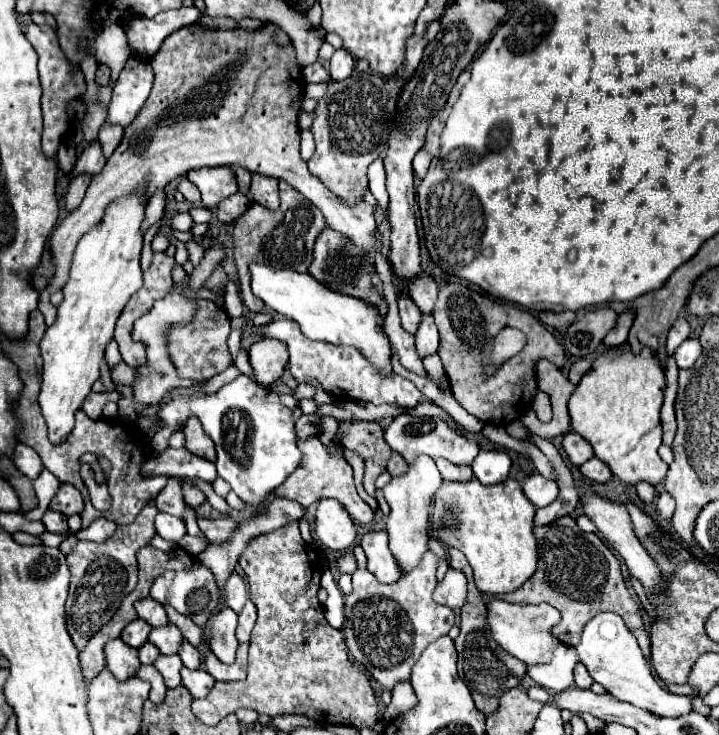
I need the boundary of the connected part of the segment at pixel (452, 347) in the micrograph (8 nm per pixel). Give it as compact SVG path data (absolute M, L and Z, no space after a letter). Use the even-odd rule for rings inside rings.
M461 282L443 284L439 288L439 296L433 308L433 318L441 336L437 352L441 356L447 378L451 382L453 396L469 414L473 414L485 424L505 426L531 408L537 390L535 362L539 358L547 358L555 362L559 368L563 366L563 358L565 358L563 346L549 332L549 328L545 328L535 316L531 320L531 314L521 306L493 300L473 290L467 284ZM505 326L525 332L527 344L519 354L515 354L515 364L503 364L503 368L497 370L495 376L485 376L481 374L481 364L489 360L493 338Z

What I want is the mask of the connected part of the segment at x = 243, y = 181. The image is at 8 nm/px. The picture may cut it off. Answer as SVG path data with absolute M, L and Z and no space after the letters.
M235 168L235 176L237 176L237 184L239 184L239 192L247 194L249 186L251 186L251 172L243 170L243 168Z

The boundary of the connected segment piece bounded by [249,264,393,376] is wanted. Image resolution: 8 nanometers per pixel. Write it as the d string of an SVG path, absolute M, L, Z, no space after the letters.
M251 264L251 288L257 298L271 310L299 322L301 332L311 340L325 340L335 346L355 346L383 376L391 376L391 342L383 332L383 316L375 306L359 302L347 294L327 290L311 274L299 274L295 270L275 270L263 264Z

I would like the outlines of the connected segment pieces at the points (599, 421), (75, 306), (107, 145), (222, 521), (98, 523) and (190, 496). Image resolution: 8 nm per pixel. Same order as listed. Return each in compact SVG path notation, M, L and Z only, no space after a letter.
M643 346L639 354L609 348L593 362L569 398L573 432L589 440L595 456L607 462L613 476L627 484L645 480L655 486L667 476L669 464L665 464L657 452L663 438L661 406L665 386L661 358L651 348Z
M145 188L135 190L127 198L119 198L111 202L105 210L103 220L93 226L77 244L73 254L71 274L67 284L63 286L63 302L57 308L57 320L47 328L41 340L41 356L43 356L43 384L39 392L39 406L49 426L49 438L53 444L63 442L69 436L75 424L75 412L81 408L83 400L91 392L91 386L99 378L99 364L105 356L105 348L113 338L115 322L127 304L127 300L141 288L143 270L141 270L141 248L143 248L143 232L141 224L145 220Z
M103 124L101 126L101 130L99 130L99 144L101 144L101 150L103 150L103 156L105 158L109 158L115 150L117 150L117 146L119 146L119 142L123 140L123 128L121 126L111 126L111 124Z
M223 516L219 520L209 520L209 518L197 518L201 532L209 538L211 544L219 544L231 536L231 532L237 528L237 522L233 522L229 516Z
M99 517L95 522L91 522L91 526L87 530L79 530L77 532L77 538L79 540L93 540L93 542L103 542L107 538L110 538L117 525L104 517Z
M183 480L183 500L191 508L199 508L205 502L205 496L203 496L203 492L191 480Z

